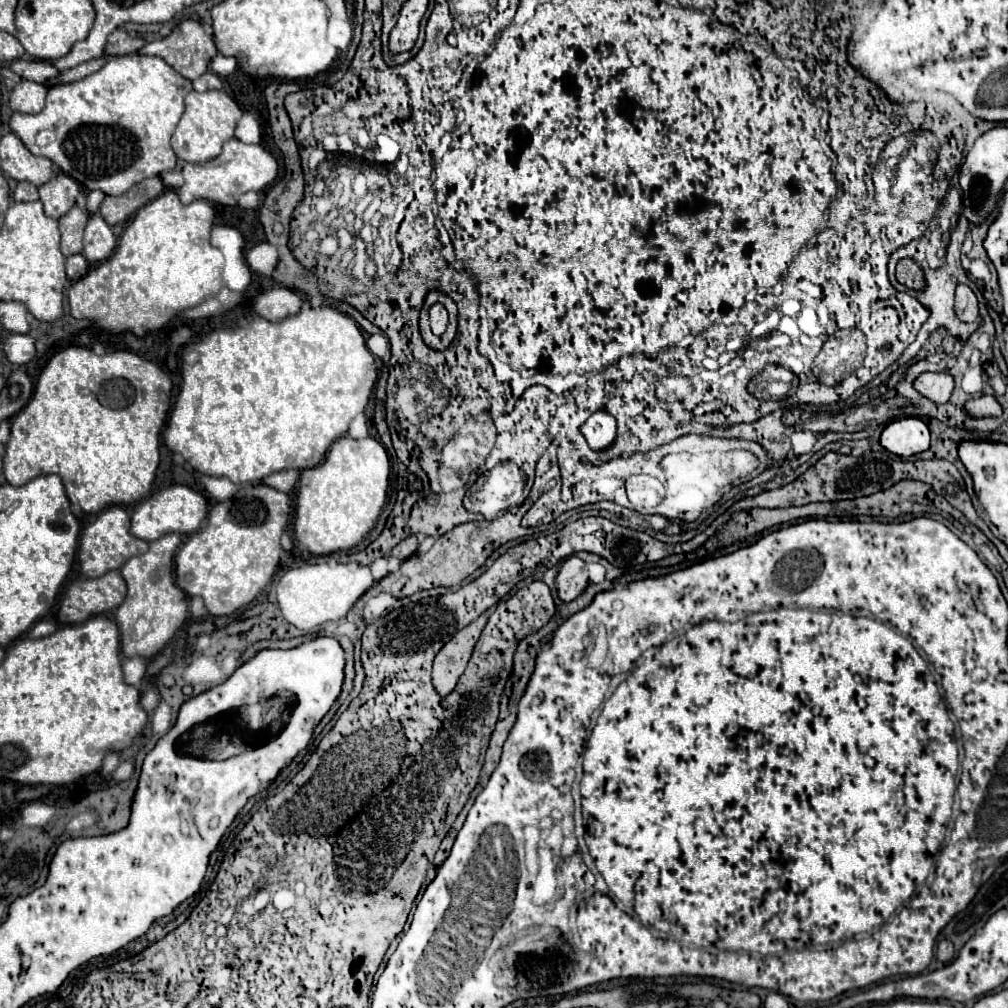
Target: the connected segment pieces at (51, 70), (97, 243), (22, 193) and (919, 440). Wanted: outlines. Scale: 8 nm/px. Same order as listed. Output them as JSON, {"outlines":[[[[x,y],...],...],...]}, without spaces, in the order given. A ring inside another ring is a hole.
{"outlines":[[[[15,59],[11,63],[11,71],[21,75],[23,79],[29,79],[35,83],[45,83],[47,79],[51,79],[59,73],[53,65],[49,65],[45,61],[29,61],[29,59]]],[[[99,213],[91,215],[87,221],[83,245],[85,245],[83,255],[87,257],[89,263],[99,263],[99,261],[105,261],[111,257],[111,253],[117,245],[117,239],[115,239],[111,227],[105,223],[105,219]]],[[[27,181],[17,183],[17,187],[15,187],[12,197],[15,202],[29,202],[39,199],[37,187],[35,187],[33,183],[27,183]]],[[[901,417],[891,423],[881,433],[881,445],[899,457],[911,457],[929,447],[929,429],[919,417]]]]}

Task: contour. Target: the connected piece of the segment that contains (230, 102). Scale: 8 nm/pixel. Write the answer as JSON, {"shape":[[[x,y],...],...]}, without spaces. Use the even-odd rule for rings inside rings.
{"shape":[[[221,89],[191,91],[185,97],[185,113],[171,137],[171,147],[181,161],[203,163],[211,161],[221,153],[221,145],[233,137],[235,125],[241,119],[243,110],[236,99]]]}

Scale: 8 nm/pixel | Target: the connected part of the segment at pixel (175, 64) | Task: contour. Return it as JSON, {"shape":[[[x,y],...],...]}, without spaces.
{"shape":[[[183,19],[171,35],[147,43],[139,53],[157,55],[183,77],[197,79],[207,71],[209,61],[217,55],[217,47],[199,21]]]}

